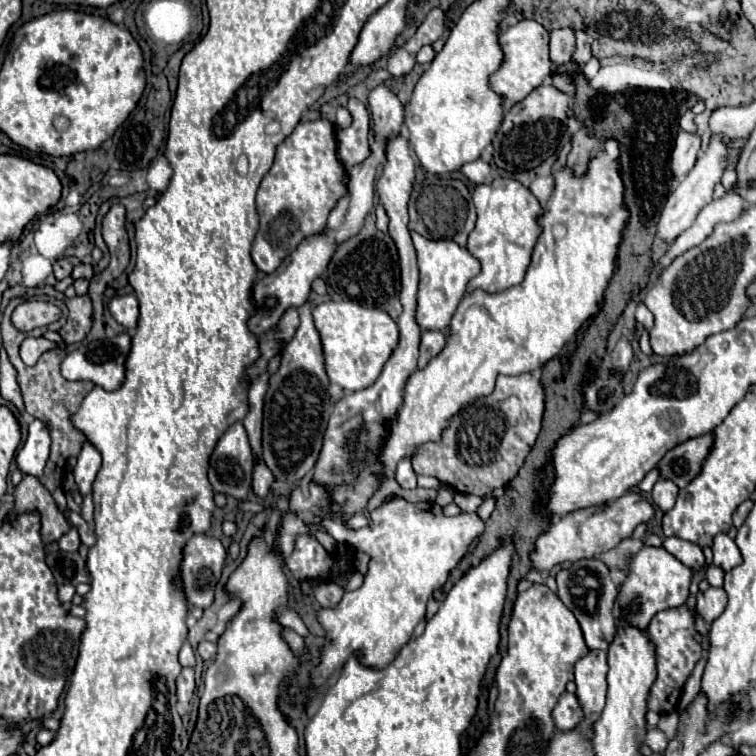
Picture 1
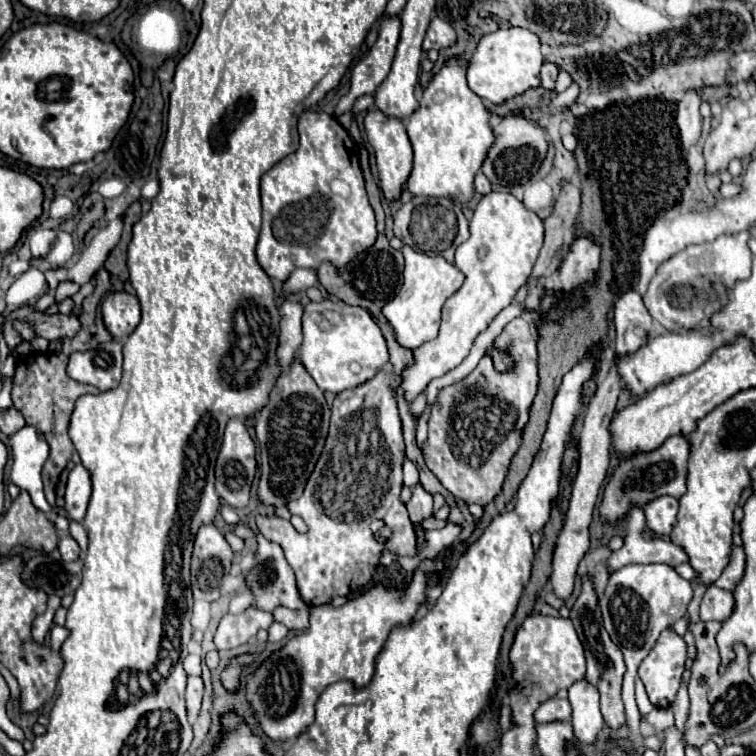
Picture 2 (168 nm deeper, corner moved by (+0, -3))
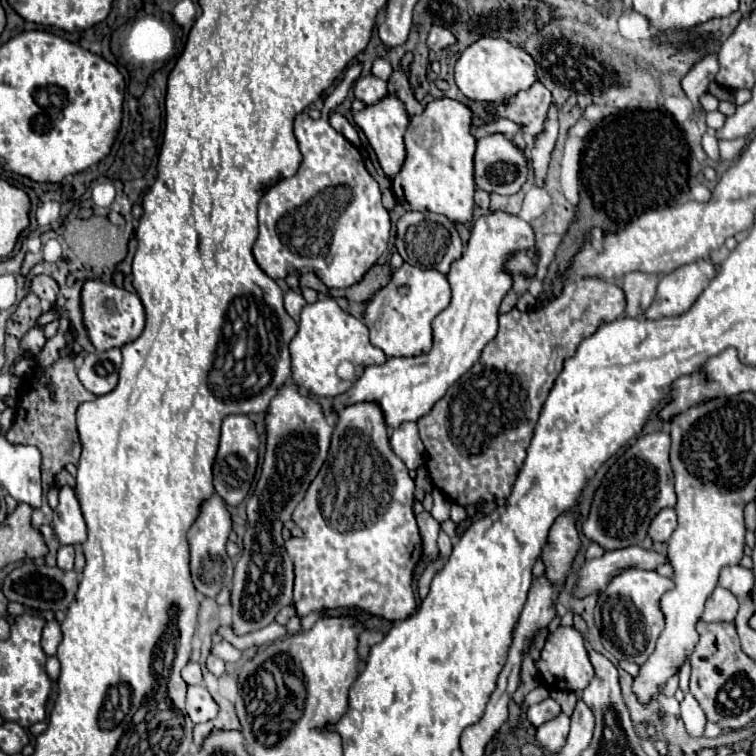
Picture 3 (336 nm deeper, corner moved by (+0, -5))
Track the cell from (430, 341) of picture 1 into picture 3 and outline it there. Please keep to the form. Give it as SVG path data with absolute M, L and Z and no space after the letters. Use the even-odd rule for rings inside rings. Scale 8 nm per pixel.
M403 423L391 431L391 449L407 465L407 469L419 469L425 463L425 447L417 433L417 423Z

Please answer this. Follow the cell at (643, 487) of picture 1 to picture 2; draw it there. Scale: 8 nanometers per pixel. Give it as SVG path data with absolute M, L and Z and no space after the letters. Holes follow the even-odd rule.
M633 507L627 525L627 535L625 535L625 545L619 551L613 551L609 557L609 569L617 571L629 563L667 563L667 565L681 565L687 563L687 553L679 549L669 539L651 539L645 541L639 533L639 515L643 517L643 507Z

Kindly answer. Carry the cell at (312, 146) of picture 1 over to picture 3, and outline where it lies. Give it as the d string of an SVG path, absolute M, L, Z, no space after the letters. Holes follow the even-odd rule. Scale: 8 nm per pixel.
M359 62L346 69L342 81L326 97L317 121L307 113L295 117L293 131L303 153L301 167L293 177L267 189L259 201L259 237L253 257L271 279L313 271L327 287L349 287L359 283L387 249L391 219L381 203L379 185L367 173L361 153L329 125L330 110L345 100L361 71Z

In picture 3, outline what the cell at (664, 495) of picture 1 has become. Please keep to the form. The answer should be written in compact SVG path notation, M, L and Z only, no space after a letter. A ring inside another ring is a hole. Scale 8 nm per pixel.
M663 509L657 513L657 517L651 521L651 527L649 527L649 537L655 541L655 543L665 543L669 541L671 533L675 531L677 527L677 515L673 509Z

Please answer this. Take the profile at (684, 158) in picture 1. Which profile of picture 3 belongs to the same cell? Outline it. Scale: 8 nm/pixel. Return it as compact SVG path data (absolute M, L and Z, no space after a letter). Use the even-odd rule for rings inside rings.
M711 53L711 55L705 55L699 63L695 63L695 65L691 67L691 71L683 77L683 81L681 81L683 91L685 91L685 95L691 99L691 103L695 105L697 111L701 109L699 97L701 97L703 93L707 93L707 87L709 87L709 83L715 79L717 71L719 71L717 53Z

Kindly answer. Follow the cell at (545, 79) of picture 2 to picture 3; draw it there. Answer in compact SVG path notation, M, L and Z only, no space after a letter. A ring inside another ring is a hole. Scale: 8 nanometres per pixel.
M535 83L527 91L519 91L519 95L497 101L491 113L493 117L505 117L517 123L521 129L511 137L511 141L519 149L527 149L525 133L529 133L531 137L537 137L539 133L543 133L549 107L551 107L549 89L545 89L541 83Z

